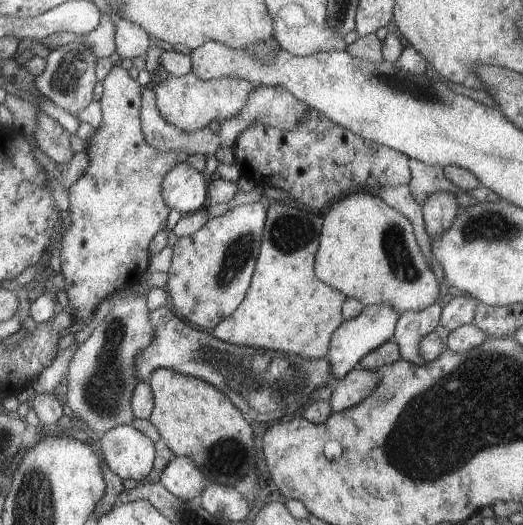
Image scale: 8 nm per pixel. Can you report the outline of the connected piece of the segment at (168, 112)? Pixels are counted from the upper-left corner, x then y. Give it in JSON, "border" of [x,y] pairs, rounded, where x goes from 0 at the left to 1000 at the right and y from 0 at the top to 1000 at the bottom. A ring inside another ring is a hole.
{"border":[[[365,137],[348,145],[321,143],[319,150],[293,152],[289,160],[304,219],[312,230],[346,250],[377,250],[396,242],[403,230],[423,236],[430,227],[442,227],[461,211],[488,166],[488,158],[449,147],[415,147],[388,154]]]}

